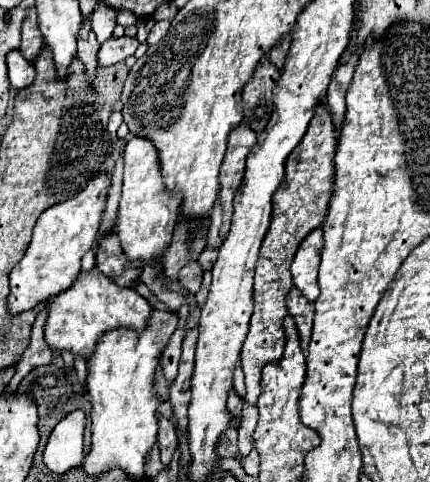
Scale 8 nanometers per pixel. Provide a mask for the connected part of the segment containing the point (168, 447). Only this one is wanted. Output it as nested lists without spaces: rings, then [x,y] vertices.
[[[160,415],[160,431],[158,431],[158,447],[160,447],[160,455],[162,455],[162,463],[168,465],[174,451],[178,449],[178,437],[176,437],[176,429],[174,425]]]

